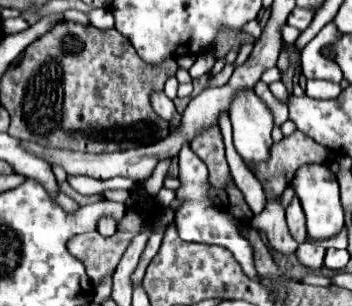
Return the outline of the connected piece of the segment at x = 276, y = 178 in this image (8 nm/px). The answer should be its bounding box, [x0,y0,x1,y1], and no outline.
[255,130,327,196]

